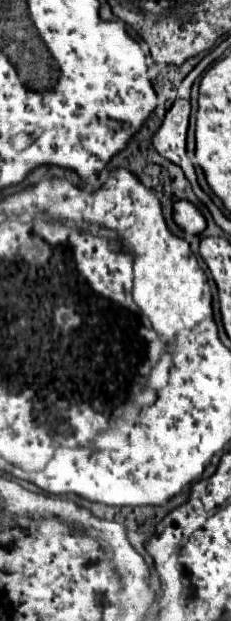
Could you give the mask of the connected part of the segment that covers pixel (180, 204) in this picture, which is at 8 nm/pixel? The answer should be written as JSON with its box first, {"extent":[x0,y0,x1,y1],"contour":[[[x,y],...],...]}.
{"extent":[173,200,205,234],"contour":[[[177,200],[173,206],[173,220],[189,234],[201,234],[205,230],[205,218],[199,208],[189,200]]]}

